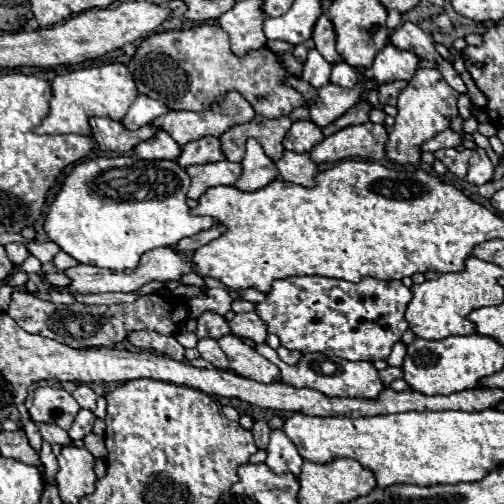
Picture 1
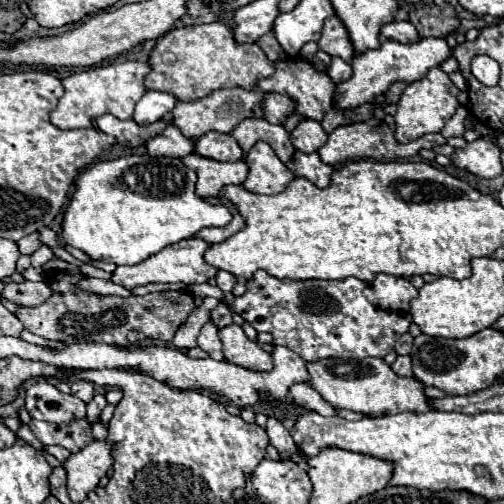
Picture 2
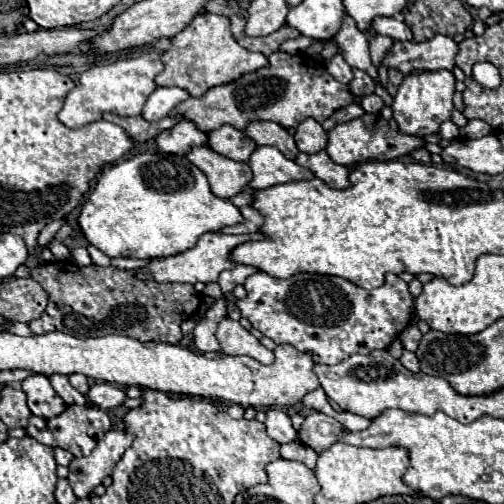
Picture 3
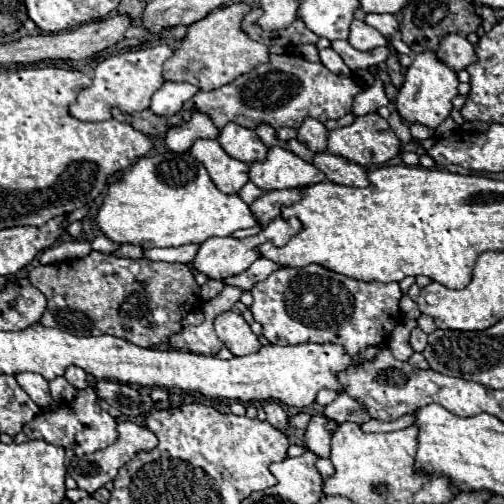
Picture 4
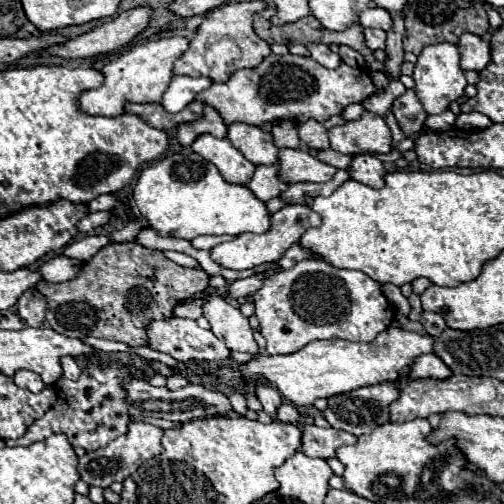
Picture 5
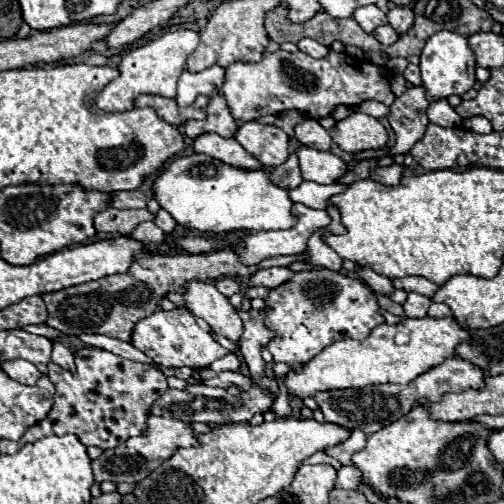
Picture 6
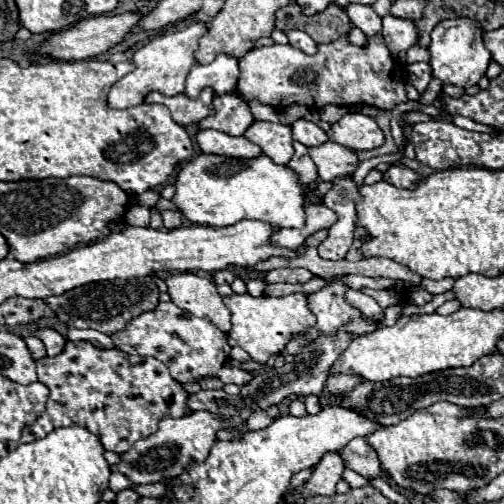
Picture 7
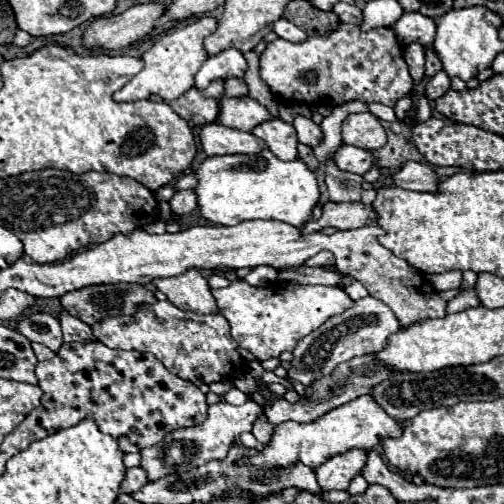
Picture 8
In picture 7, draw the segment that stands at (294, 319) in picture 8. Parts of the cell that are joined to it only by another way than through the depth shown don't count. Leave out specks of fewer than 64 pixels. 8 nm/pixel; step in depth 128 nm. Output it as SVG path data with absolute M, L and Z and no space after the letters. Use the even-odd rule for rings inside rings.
M348 290L348 300L352 300L352 304L356 304L356 308L360 308L366 316L374 318L376 322L380 322L384 318L384 310L378 306L378 302L374 298L366 296L364 292ZM232 294L230 298L224 298L224 304L232 314L232 330L228 334L236 340L236 344L242 350L250 354L254 362L260 362L260 364L266 364L266 360L272 354L280 352L292 334L306 332L314 324L312 312L308 312L306 294L290 294L282 298L272 298L272 296L252 298L250 294L244 294L244 296Z

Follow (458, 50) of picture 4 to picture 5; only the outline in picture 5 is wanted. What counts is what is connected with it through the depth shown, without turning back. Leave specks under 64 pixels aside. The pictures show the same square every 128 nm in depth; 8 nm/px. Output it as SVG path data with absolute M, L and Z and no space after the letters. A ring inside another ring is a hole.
M464 34L464 36L460 36L456 46L460 48L460 68L462 70L480 72L480 68L486 68L488 60L490 60L488 44L482 42L480 36Z

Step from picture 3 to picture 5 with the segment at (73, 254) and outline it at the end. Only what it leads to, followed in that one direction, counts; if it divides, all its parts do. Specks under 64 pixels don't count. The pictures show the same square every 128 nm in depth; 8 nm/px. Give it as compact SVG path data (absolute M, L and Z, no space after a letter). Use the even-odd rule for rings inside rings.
M138 218L138 220L128 222L122 230L116 230L116 232L108 234L108 238L110 238L110 242L112 242L112 244L134 242L134 240L136 240L136 236L138 236L138 232L140 232L144 226L146 226L146 220L144 220L144 218Z

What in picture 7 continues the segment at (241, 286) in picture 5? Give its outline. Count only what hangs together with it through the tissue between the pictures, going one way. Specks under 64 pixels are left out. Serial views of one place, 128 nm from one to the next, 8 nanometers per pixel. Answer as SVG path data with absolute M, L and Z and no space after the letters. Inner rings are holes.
M276 268L276 270L270 270L266 276L264 276L264 282L266 284L272 284L272 282L290 282L290 284L298 284L298 282L308 282L312 280L314 274L308 272L306 268Z

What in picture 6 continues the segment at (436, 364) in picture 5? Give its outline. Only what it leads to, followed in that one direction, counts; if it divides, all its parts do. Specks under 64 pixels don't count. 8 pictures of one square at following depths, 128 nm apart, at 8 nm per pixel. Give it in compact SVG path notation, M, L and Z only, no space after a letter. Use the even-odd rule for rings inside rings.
M446 358L442 364L430 368L428 372L420 374L418 378L414 378L410 384L404 386L380 384L380 386L368 386L358 390L348 388L348 392L318 392L314 400L320 404L320 410L328 422L348 430L358 428L364 434L372 434L396 422L400 416L406 416L416 402L440 400L444 392L462 392L464 388L480 388L480 384L484 384L484 372L480 372L480 368L472 368L472 364L460 358Z

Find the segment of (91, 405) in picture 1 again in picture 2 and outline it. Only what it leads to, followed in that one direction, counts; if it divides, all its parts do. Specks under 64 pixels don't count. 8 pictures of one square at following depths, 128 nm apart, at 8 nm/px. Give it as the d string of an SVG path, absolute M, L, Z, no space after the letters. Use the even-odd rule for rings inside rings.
M76 380L76 382L70 382L70 388L72 388L72 394L76 398L80 398L82 402L90 402L94 398L94 384L86 382L86 380Z

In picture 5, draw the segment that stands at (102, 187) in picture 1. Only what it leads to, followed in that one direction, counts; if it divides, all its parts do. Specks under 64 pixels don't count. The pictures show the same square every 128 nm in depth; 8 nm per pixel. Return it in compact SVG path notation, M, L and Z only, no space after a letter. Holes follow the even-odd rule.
M182 148L176 154L168 154L166 158L158 160L154 164L148 164L140 172L134 192L128 196L126 214L130 218L146 218L148 228L156 230L160 236L172 236L172 238L184 238L184 240L192 240L202 234L238 236L242 232L256 232L256 234L268 232L268 216L270 216L266 210L266 204L262 200L258 200L246 186L228 184L220 176L220 172L214 164L210 164L208 160L204 160L190 148Z

